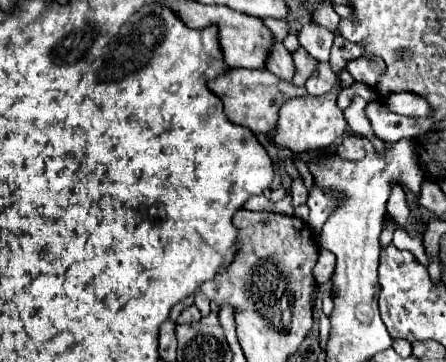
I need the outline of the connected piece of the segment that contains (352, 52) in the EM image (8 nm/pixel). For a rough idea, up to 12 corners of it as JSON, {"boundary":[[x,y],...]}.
{"boundary":[[335,35],[329,64],[338,76],[346,62],[362,56],[361,44]]}

